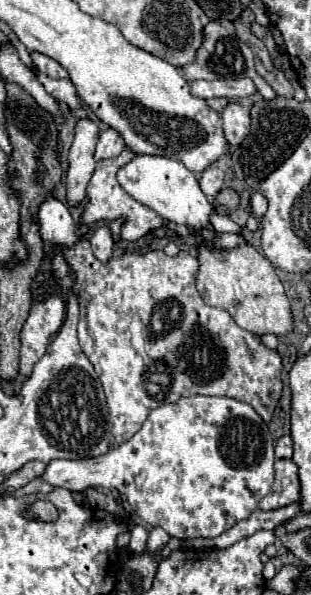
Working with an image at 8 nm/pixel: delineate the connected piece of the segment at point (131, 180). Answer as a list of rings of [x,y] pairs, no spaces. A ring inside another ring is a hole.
[[[135,155],[125,167],[117,171],[119,185],[139,203],[151,207],[157,215],[167,221],[189,225],[189,227],[211,227],[209,213],[213,213],[213,205],[207,201],[195,175],[177,159],[153,157],[153,155]]]

